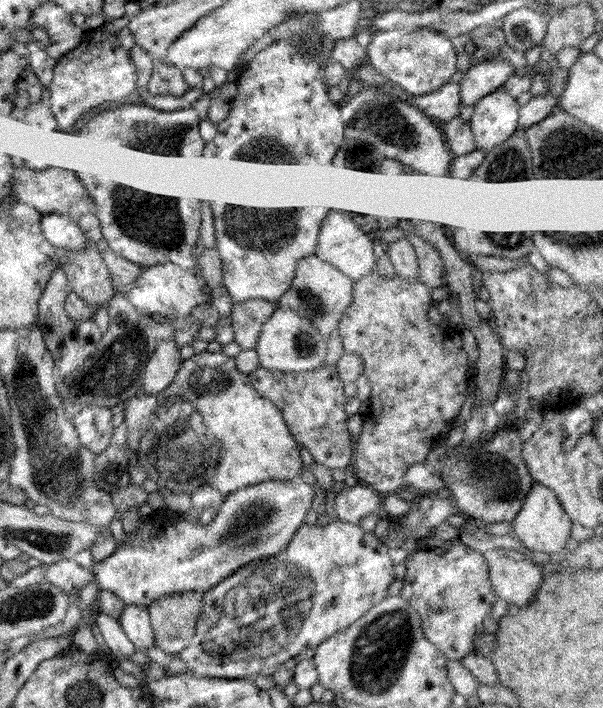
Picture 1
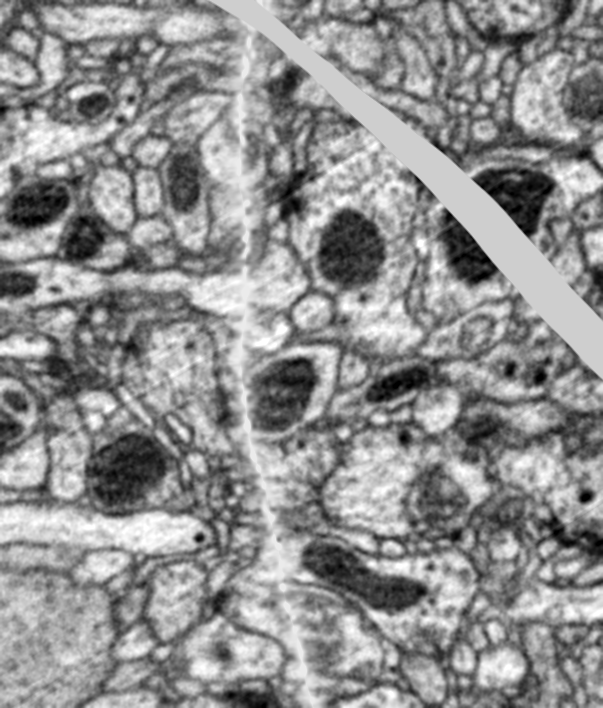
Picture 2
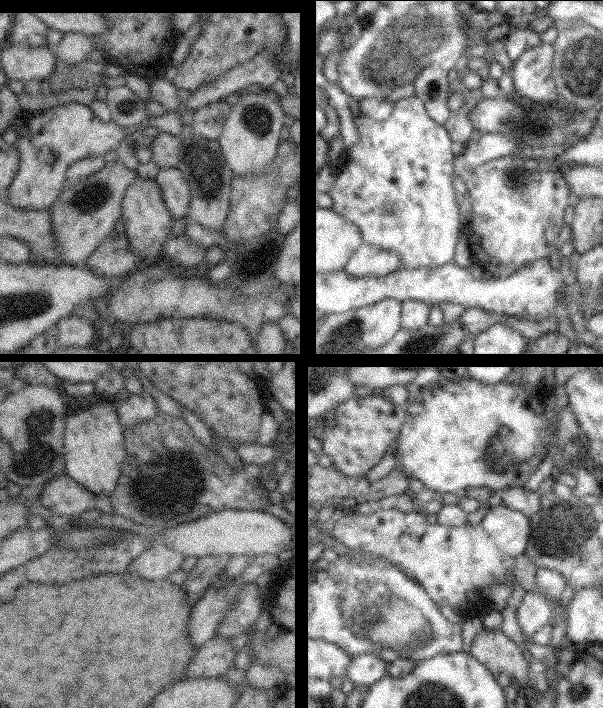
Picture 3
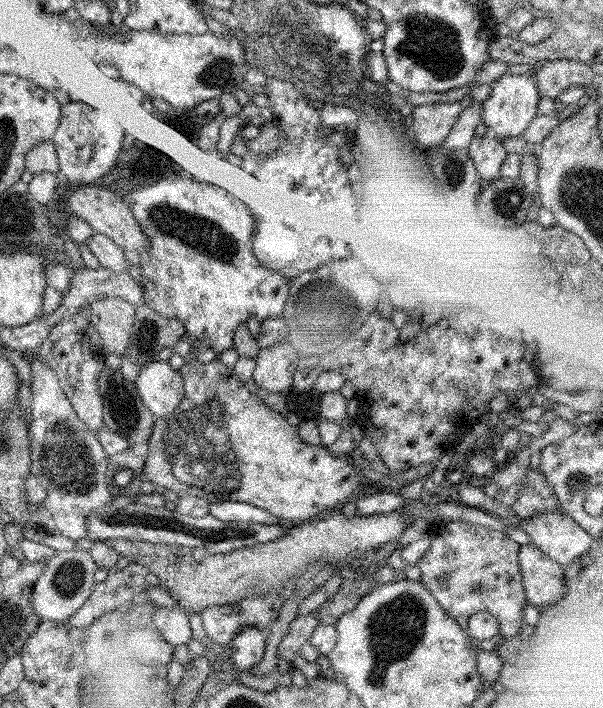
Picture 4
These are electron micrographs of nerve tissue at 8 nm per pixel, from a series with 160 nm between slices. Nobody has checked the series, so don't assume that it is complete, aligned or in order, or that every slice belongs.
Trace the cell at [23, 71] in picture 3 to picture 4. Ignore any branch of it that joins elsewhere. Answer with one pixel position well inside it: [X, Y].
[553, 77]

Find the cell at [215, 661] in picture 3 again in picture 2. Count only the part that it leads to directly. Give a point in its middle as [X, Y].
[125, 676]

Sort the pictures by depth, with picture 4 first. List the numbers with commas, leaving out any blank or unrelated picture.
4, 1, 2, 3

